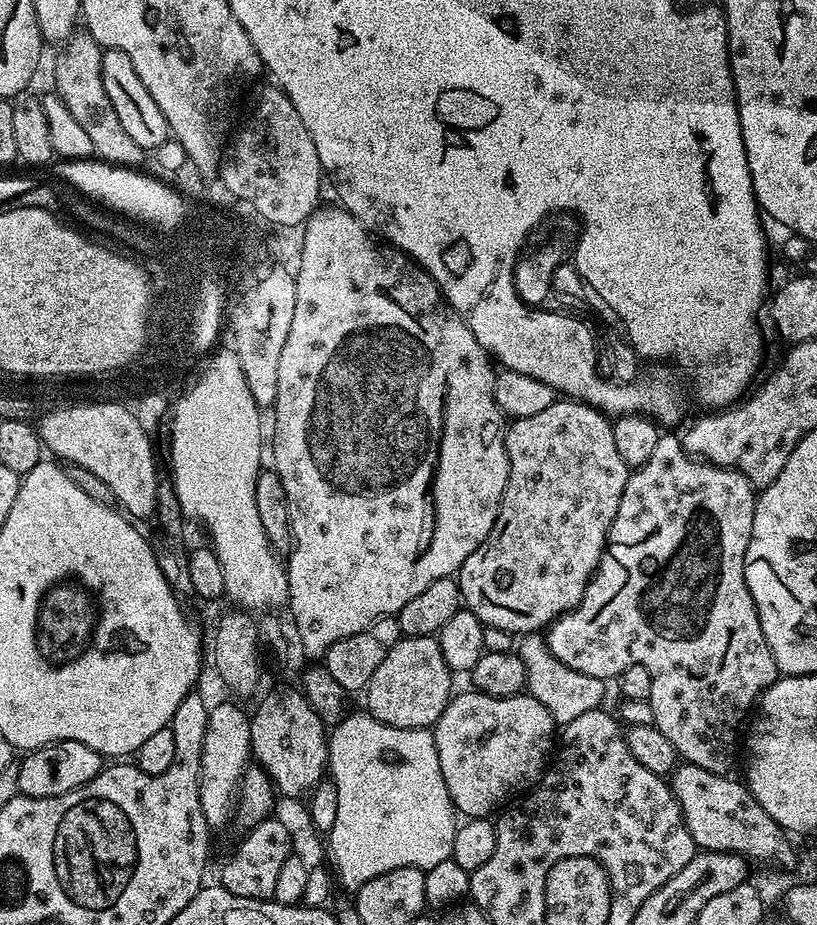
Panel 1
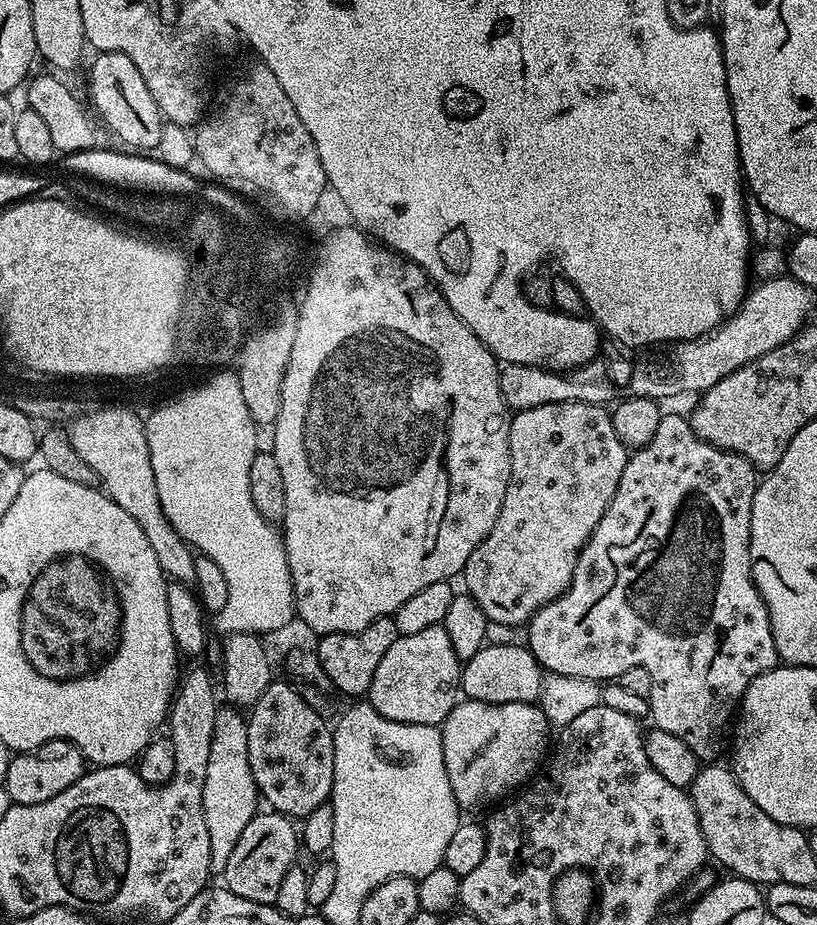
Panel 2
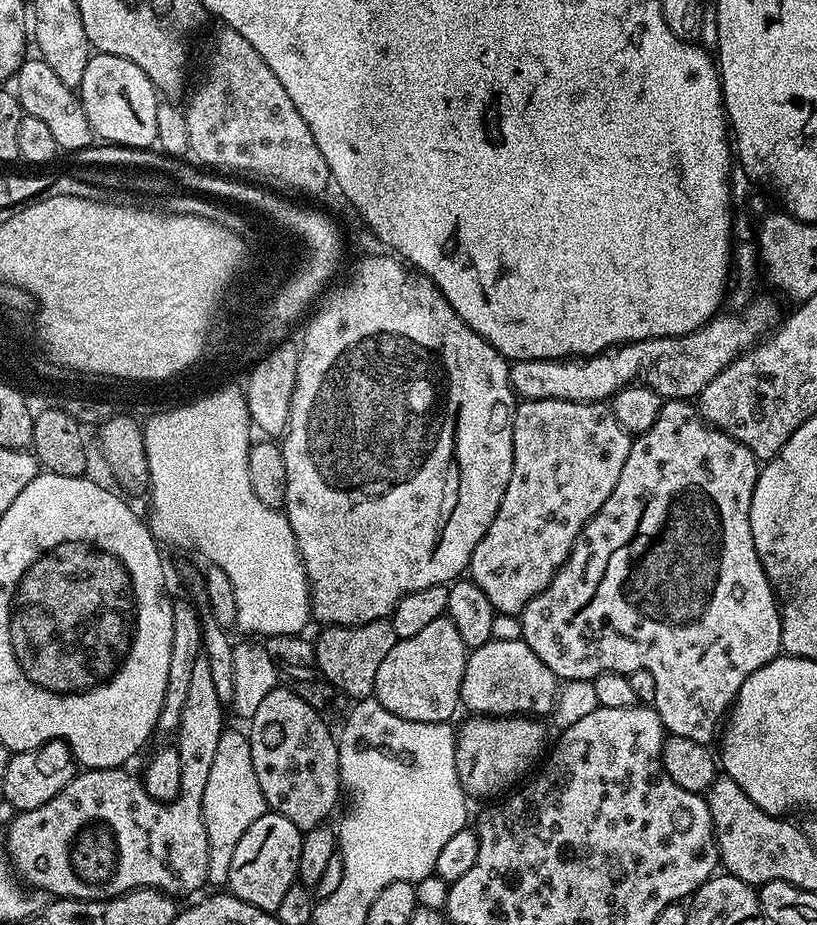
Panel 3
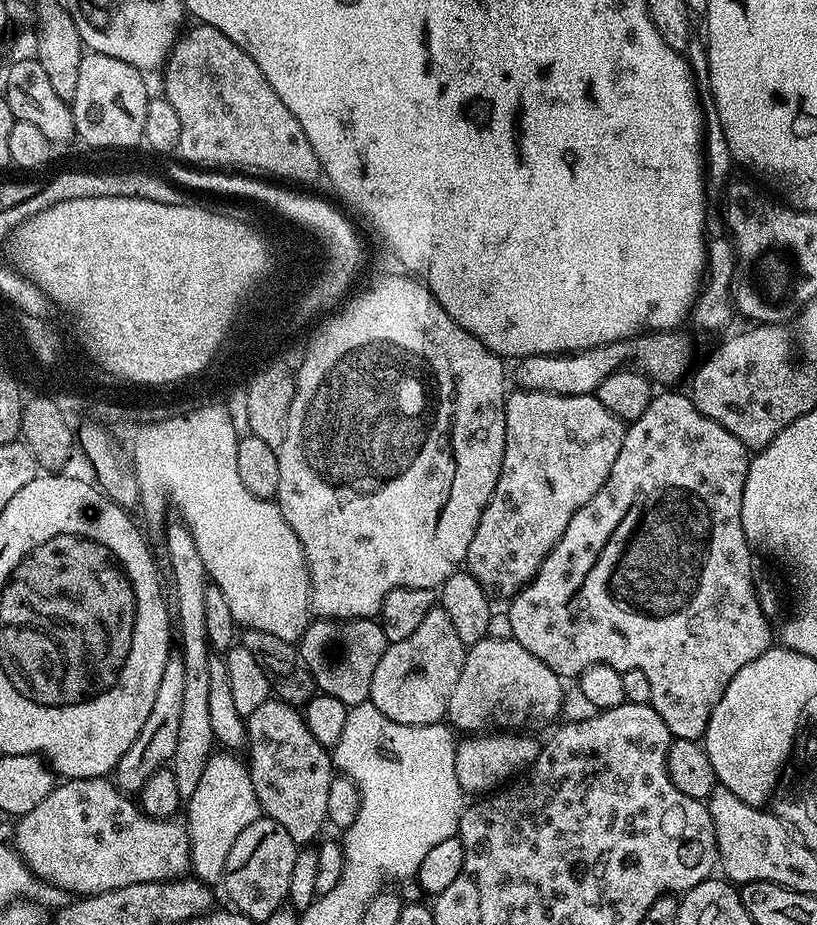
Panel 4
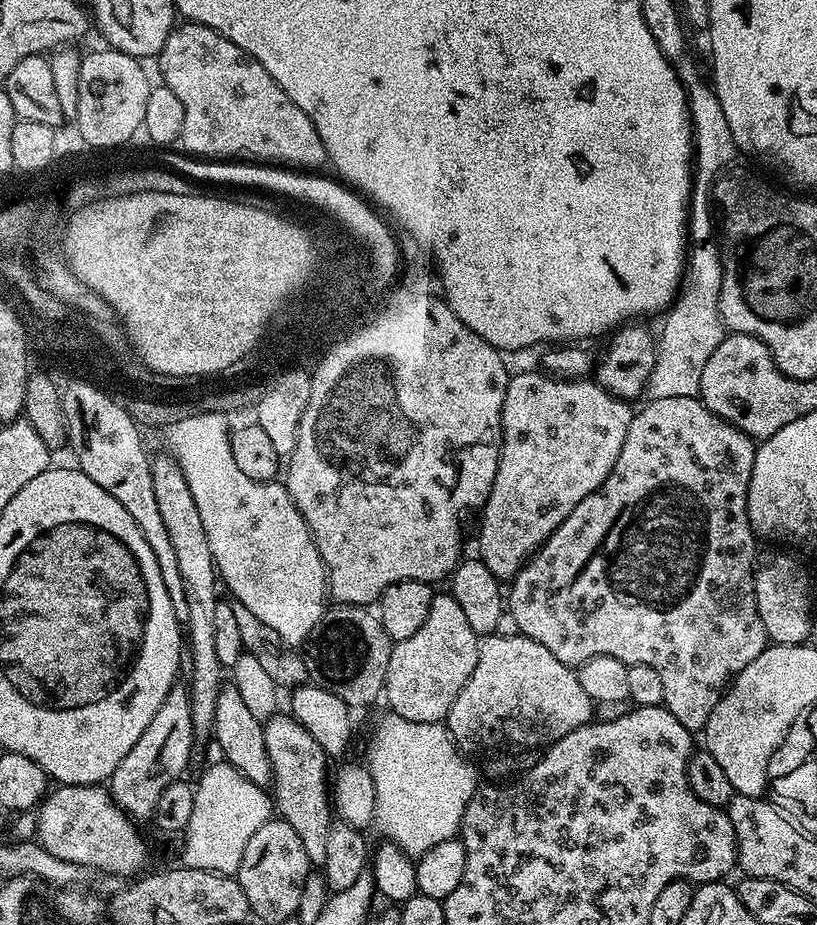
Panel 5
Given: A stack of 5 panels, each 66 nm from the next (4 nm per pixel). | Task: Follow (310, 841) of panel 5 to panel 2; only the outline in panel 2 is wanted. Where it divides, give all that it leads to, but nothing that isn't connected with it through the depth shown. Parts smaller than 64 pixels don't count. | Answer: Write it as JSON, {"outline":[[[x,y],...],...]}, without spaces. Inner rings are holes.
{"outline":[[[274,680],[268,684],[266,690],[263,691],[262,698],[252,706],[249,716],[247,717],[247,749],[249,751],[251,773],[254,774],[255,784],[259,795],[264,799],[266,798],[267,804],[273,811],[281,812],[290,818],[303,818],[318,809],[324,803],[329,801],[332,793],[333,786],[333,768],[334,768],[334,746],[333,734],[330,724],[326,724],[327,720],[321,713],[318,713],[306,705],[305,699],[298,694],[296,688],[293,688],[291,683],[286,680]]]}

